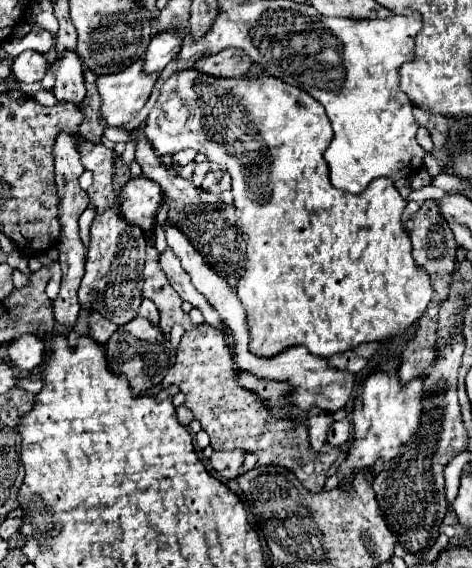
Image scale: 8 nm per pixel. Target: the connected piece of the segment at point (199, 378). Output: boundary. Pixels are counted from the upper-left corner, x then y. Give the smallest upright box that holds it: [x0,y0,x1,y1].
[143,245,339,491]

